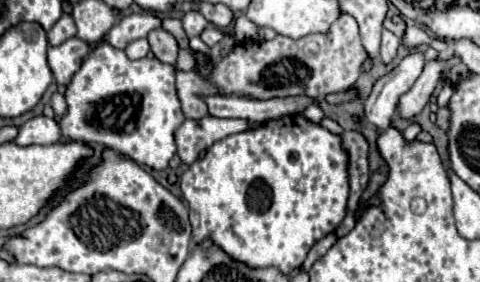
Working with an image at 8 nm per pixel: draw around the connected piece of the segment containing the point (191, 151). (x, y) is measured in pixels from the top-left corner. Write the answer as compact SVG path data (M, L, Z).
M206 115L200 121L186 119L180 129L176 129L176 147L182 163L190 165L198 159L198 153L208 149L212 143L248 129L248 121L242 119L218 119Z

